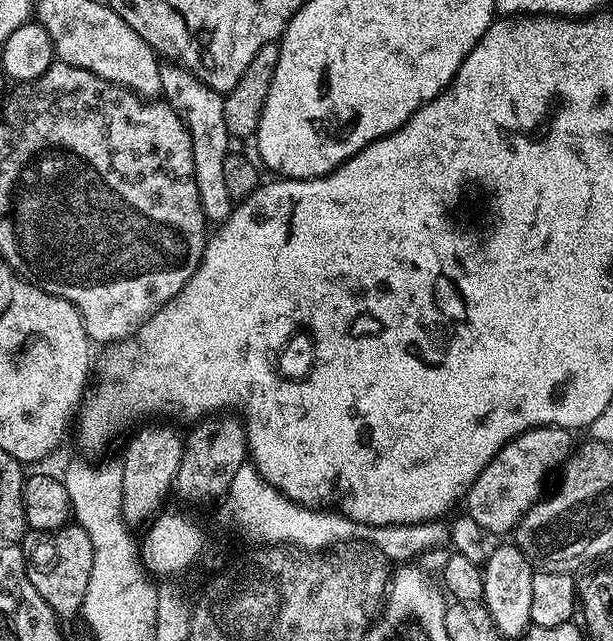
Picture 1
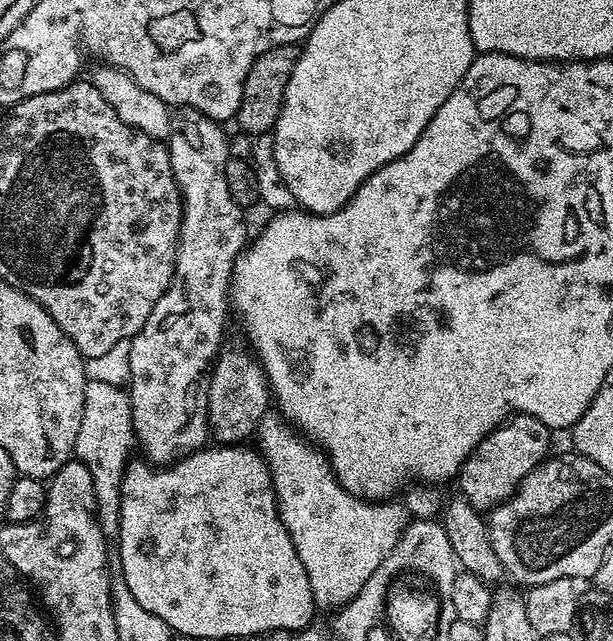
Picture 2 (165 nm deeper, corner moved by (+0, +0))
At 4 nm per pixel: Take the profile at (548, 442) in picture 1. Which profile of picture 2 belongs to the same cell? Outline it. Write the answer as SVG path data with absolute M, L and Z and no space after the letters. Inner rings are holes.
M516 414L505 420L499 428L495 428L490 435L482 438L479 446L470 453L464 465L460 467L459 495L477 510L499 508L505 500L516 493L516 487L539 464L544 463L549 455L548 447L552 444L552 436L553 433L537 416Z

